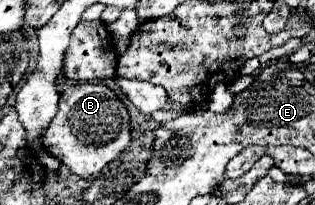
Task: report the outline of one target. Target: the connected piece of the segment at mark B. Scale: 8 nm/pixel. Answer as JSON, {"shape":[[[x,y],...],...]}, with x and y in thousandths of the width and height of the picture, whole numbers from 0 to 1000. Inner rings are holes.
{"shape":[[[251,405],[194,454],[187,541],[137,668],[137,717],[225,844],[283,863],[314,844],[340,795],[378,776],[410,688],[410,551],[390,493],[321,405]]]}

